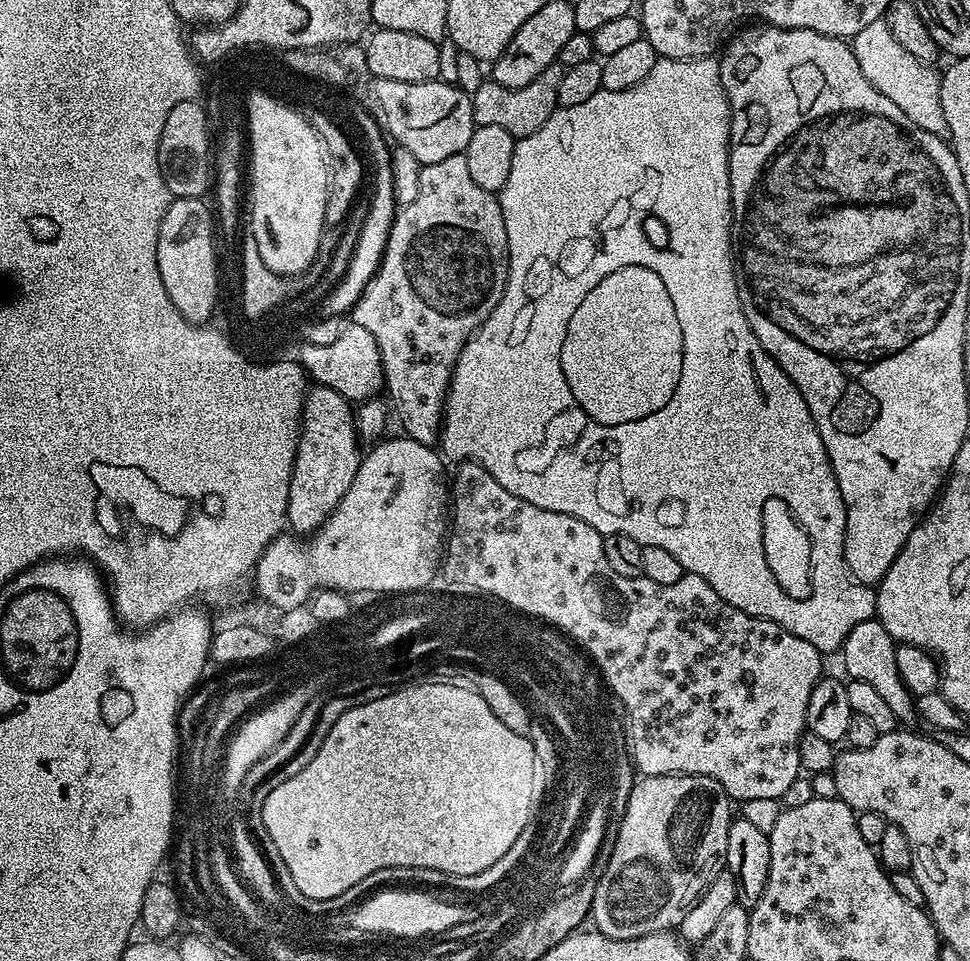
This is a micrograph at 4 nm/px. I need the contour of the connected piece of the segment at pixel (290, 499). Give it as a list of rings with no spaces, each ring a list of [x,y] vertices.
[[[312,386],[309,392],[307,389],[300,413],[300,436],[294,441],[290,486],[286,490],[286,524],[293,533],[315,532],[321,524],[327,522],[338,502],[342,502],[342,494],[350,490],[350,482],[354,482],[354,474],[358,474],[358,466],[362,459],[359,439],[361,440],[356,431],[356,412],[349,400],[342,398],[338,390],[319,386]]]

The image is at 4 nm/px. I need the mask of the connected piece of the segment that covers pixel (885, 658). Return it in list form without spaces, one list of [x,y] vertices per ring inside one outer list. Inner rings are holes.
[[[870,618],[866,622],[858,622],[858,626],[854,626],[854,630],[850,630],[850,634],[846,634],[844,644],[838,649],[838,656],[844,659],[844,668],[848,671],[846,674],[848,680],[866,682],[886,701],[886,706],[890,706],[890,710],[896,715],[896,719],[901,725],[912,726],[915,725],[912,723],[918,720],[916,696],[912,694],[899,676],[898,661],[895,657],[897,647],[898,642],[888,633],[886,626],[882,626],[880,620]]]

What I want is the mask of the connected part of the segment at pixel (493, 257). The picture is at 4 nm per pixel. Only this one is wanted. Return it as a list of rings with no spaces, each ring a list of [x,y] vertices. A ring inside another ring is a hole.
[[[461,154],[442,158],[442,162],[425,164],[418,174],[418,194],[414,202],[403,205],[392,219],[388,244],[384,247],[384,256],[380,259],[380,268],[374,278],[366,286],[359,302],[352,307],[351,319],[358,326],[370,330],[374,334],[374,342],[378,342],[378,350],[384,367],[384,388],[392,399],[392,408],[400,419],[403,435],[409,436],[414,442],[435,445],[442,436],[442,421],[444,419],[444,405],[447,401],[452,382],[452,371],[460,360],[460,352],[467,346],[468,339],[476,335],[476,331],[486,322],[486,318],[500,304],[505,288],[508,287],[508,224],[502,218],[502,206],[497,193],[482,190],[478,182],[470,174],[466,166],[466,158]]]

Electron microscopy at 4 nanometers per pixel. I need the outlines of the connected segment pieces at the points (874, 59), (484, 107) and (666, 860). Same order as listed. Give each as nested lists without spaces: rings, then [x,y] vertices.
[[[881,18],[870,22],[870,26],[858,30],[858,34],[851,37],[850,47],[854,58],[858,58],[858,66],[862,66],[862,74],[866,74],[874,90],[886,94],[886,98],[890,98],[890,102],[894,102],[894,106],[898,106],[898,110],[902,110],[902,114],[906,114],[906,118],[914,122],[914,126],[926,130],[926,134],[948,137],[950,126],[946,123],[946,114],[942,111],[940,97],[941,73],[935,72],[935,67],[914,58],[914,54],[909,54],[894,39],[894,34],[890,34],[890,26],[886,21]]]
[[[559,62],[546,66],[546,70],[542,70],[534,82],[517,88],[507,88],[491,78],[485,79],[484,84],[470,94],[474,122],[478,126],[502,126],[506,134],[517,138],[532,136],[534,130],[538,130],[542,122],[550,118],[550,114],[558,111],[558,85],[562,82],[564,69],[564,65]]]
[[[640,776],[633,783],[630,790],[630,798],[626,802],[625,814],[620,818],[620,829],[618,830],[618,842],[614,842],[614,854],[610,854],[606,858],[604,870],[599,873],[596,893],[594,894],[594,902],[590,913],[590,920],[595,931],[606,934],[610,938],[618,938],[619,940],[629,940],[630,938],[642,938],[646,934],[654,934],[655,932],[667,932],[669,930],[679,929],[682,918],[686,918],[686,914],[690,914],[690,910],[698,902],[698,898],[704,896],[704,892],[710,886],[710,882],[714,882],[714,878],[719,872],[725,871],[727,850],[727,831],[734,819],[732,813],[734,801],[732,797],[726,794],[726,790],[722,790],[722,786],[718,782],[714,782],[714,778],[706,778],[705,776]]]

